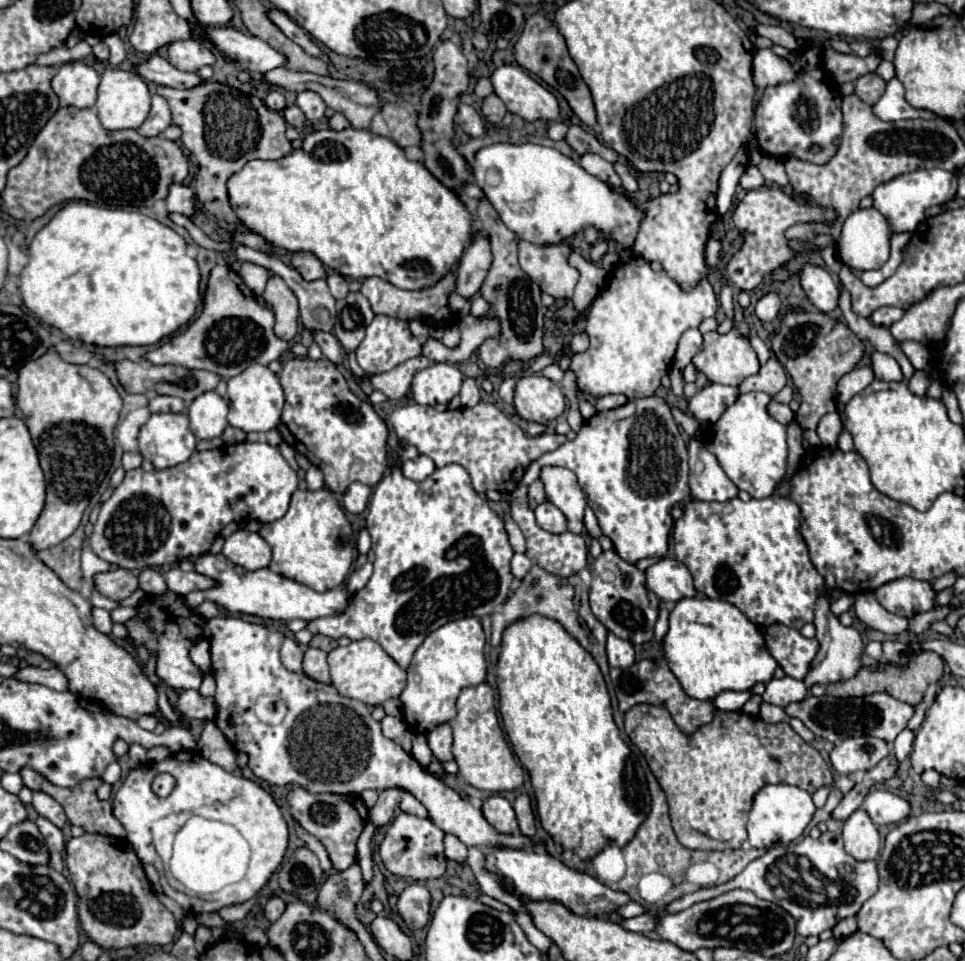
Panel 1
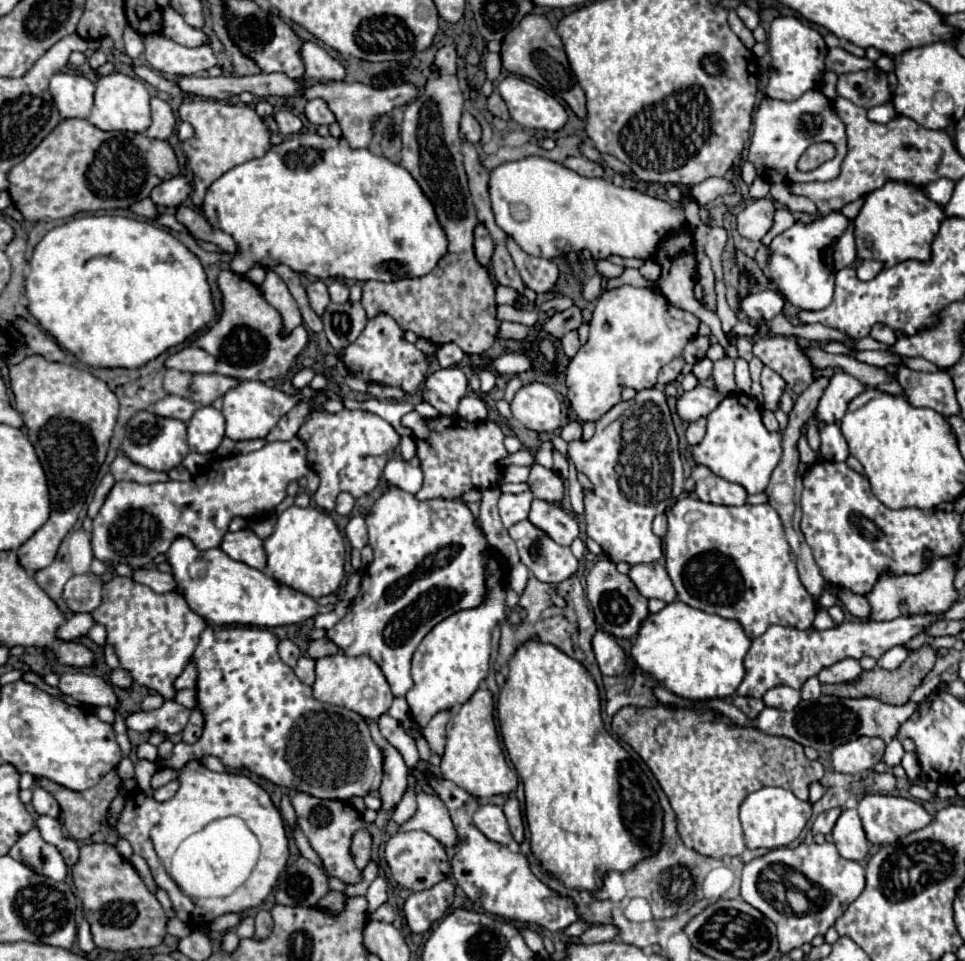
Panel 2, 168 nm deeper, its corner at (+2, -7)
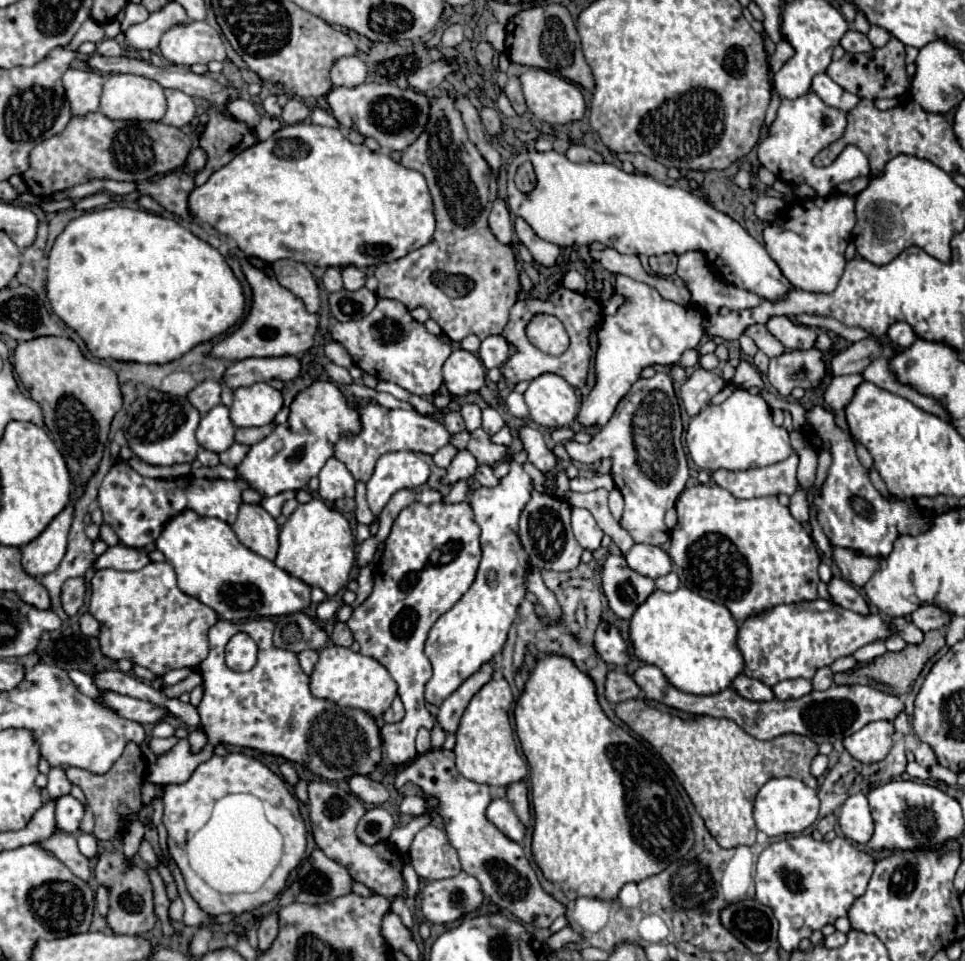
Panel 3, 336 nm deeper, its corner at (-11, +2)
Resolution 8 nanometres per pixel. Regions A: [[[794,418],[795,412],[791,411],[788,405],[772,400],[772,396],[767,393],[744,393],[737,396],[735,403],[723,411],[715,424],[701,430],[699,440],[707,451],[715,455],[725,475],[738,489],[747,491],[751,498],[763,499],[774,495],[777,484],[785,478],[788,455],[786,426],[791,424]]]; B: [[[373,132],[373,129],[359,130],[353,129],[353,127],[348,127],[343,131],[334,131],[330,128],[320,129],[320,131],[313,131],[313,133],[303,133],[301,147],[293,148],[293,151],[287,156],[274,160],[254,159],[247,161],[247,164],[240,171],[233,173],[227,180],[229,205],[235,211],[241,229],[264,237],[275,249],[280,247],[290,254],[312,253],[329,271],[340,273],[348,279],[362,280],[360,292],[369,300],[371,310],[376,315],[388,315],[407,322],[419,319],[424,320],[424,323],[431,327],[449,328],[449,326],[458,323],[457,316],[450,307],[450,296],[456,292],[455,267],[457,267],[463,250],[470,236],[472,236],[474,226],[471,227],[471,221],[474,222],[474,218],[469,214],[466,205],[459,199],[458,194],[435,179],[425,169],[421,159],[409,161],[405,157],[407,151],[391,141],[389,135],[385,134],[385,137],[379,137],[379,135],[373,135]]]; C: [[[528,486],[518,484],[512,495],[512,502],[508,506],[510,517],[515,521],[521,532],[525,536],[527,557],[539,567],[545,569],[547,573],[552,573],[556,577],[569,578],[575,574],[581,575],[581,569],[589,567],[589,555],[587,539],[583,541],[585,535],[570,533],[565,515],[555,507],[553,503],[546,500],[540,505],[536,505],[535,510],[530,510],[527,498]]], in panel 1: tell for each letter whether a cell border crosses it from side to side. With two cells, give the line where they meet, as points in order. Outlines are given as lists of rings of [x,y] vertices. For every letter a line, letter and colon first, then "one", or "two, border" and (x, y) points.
A: two, border (772, 400), (768, 406), (769, 414), (785, 426)
B: two, border (454, 268), (430, 287), (418, 289), (400, 288), (380, 276), (362, 280)
C: two, border (534, 510), (533, 516), (535, 521), (548, 532), (558, 534), (567, 530)

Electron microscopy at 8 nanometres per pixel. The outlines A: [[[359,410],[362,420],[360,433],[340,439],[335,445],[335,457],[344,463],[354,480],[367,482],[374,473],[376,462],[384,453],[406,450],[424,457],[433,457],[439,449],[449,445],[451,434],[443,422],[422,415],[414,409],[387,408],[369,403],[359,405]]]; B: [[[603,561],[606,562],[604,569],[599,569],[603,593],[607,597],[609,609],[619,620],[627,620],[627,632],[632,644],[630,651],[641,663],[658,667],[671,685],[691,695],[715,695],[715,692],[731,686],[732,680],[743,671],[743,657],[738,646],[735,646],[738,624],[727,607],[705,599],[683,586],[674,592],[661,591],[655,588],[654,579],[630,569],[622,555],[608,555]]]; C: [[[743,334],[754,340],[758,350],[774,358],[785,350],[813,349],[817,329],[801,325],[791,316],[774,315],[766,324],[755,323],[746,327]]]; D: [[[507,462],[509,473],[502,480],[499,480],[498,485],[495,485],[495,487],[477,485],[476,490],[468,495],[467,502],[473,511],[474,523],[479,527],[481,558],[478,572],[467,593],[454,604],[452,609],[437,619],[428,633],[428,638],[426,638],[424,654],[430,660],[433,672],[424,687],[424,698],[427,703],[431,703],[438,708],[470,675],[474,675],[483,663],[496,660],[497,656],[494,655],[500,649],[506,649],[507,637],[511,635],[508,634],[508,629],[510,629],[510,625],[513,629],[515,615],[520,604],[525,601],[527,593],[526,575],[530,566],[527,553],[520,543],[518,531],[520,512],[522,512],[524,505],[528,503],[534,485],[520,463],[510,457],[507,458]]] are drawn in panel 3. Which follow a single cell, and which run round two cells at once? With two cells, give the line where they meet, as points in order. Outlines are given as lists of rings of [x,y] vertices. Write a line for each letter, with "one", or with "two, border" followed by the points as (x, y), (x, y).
A: one
B: two, border (655, 588), (633, 611), (628, 620)
C: two, border (765, 324), (765, 328), (781, 344), (784, 350)
D: one

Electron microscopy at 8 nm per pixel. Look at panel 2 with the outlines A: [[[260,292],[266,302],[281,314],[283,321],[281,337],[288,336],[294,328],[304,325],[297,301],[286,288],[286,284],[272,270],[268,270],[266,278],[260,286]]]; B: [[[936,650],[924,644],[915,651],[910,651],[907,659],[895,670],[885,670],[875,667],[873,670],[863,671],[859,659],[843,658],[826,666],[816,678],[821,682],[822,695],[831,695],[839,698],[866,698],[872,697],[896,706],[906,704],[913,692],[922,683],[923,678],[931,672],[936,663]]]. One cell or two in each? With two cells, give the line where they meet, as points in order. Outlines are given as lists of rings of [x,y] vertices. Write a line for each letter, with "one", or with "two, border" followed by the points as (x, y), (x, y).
A: one
B: two, border (864, 671), (852, 681), (821, 684)

